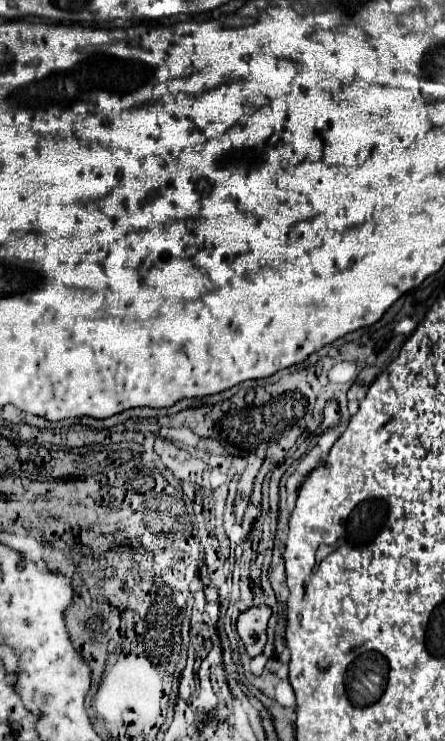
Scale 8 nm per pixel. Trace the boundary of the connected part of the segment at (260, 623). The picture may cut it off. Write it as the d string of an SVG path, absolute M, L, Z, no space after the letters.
M269 606L249 608L249 610L239 614L237 632L239 632L239 638L245 642L247 654L251 658L259 656L263 652L263 648L265 648L269 616L271 616L271 608Z

